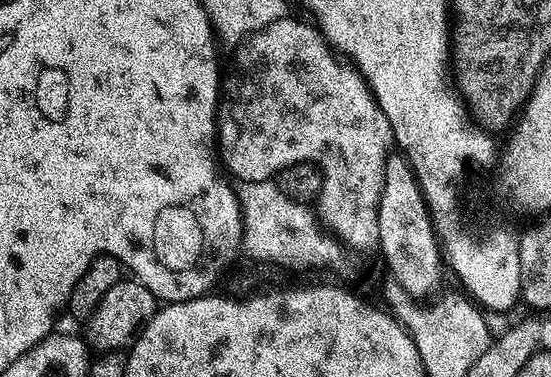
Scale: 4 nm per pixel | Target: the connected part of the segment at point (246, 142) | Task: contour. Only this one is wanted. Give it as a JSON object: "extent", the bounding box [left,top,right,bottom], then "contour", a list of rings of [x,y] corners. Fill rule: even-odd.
{"extent":[218,18,394,248],"contour":[[[287,18],[272,22],[272,26],[264,26],[264,30],[254,32],[247,40],[233,49],[234,65],[230,68],[230,77],[223,79],[220,84],[220,103],[218,106],[218,150],[221,163],[225,171],[235,181],[247,184],[248,182],[260,182],[267,178],[277,177],[279,172],[292,166],[296,162],[312,162],[322,172],[322,193],[316,201],[316,214],[323,225],[333,232],[347,248],[374,248],[378,242],[378,202],[382,193],[382,178],[386,158],[391,153],[394,144],[394,135],[390,129],[390,123],[386,115],[380,110],[380,106],[374,101],[374,95],[366,85],[366,79],[362,77],[353,64],[347,62],[318,31],[313,23],[305,24],[302,20]]]}

